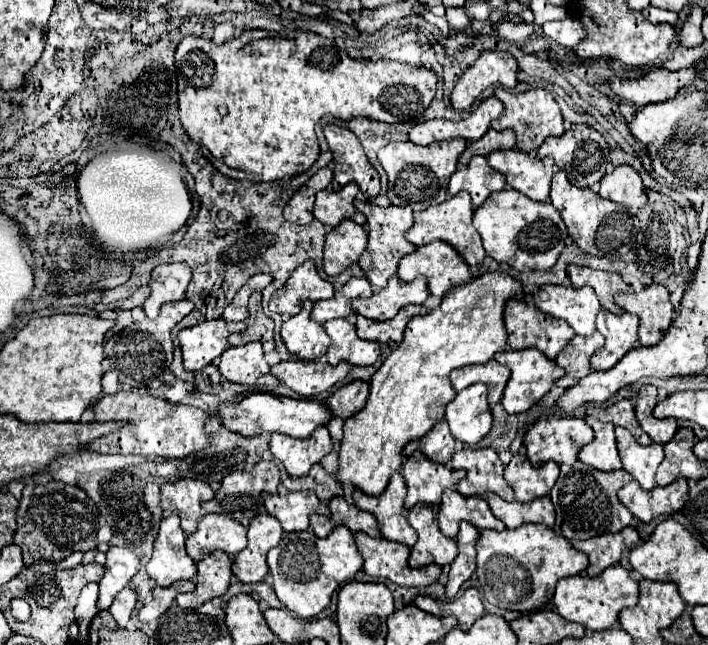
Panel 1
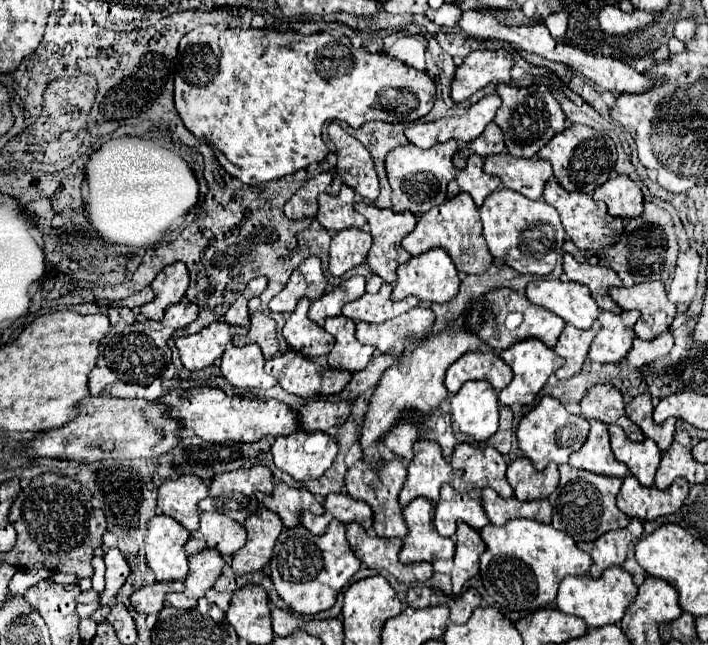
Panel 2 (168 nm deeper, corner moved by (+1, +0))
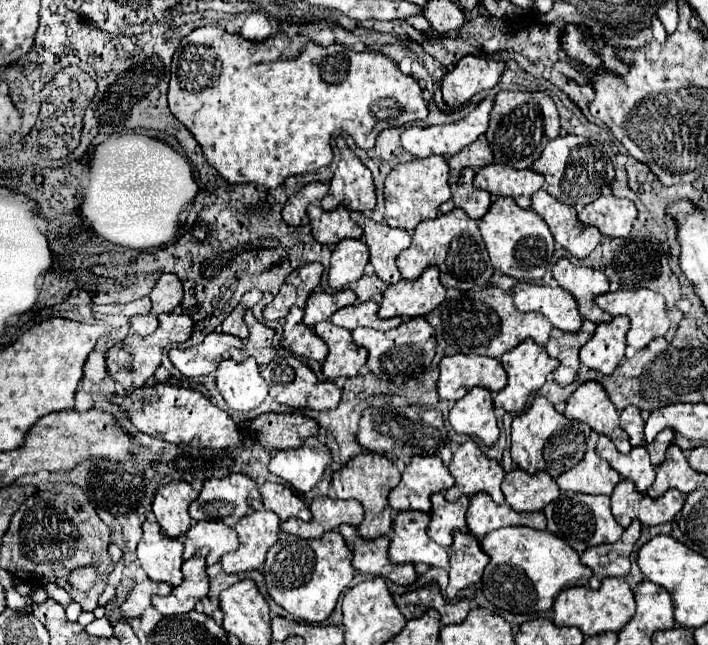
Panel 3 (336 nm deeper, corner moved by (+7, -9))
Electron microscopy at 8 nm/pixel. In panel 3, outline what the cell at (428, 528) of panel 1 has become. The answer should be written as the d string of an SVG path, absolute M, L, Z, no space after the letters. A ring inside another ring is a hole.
M399 511L393 521L389 559L393 563L423 563L447 567L449 555L427 537L429 515L421 511Z

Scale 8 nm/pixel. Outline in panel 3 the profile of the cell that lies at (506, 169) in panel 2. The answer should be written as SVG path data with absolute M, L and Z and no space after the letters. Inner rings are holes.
M487 165L477 171L473 185L477 189L489 191L493 197L511 197L511 199L515 199L515 203L519 207L527 209L527 207L531 207L531 195L543 187L543 181L545 181L543 175L535 173L533 169L513 169L507 165Z

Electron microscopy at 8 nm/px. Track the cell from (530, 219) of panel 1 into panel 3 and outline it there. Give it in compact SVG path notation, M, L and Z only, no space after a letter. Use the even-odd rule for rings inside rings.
M493 199L485 217L479 219L479 229L497 271L527 283L543 279L553 259L555 241L547 223L533 209L521 209L511 199Z

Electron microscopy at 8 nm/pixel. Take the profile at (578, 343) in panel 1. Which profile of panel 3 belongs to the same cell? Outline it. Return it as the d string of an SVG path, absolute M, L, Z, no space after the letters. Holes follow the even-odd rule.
M587 325L581 327L581 331L575 333L567 333L567 331L559 331L553 329L551 331L551 339L547 341L547 353L555 359L561 361L563 367L579 367L579 349L583 345L583 333L587 331Z

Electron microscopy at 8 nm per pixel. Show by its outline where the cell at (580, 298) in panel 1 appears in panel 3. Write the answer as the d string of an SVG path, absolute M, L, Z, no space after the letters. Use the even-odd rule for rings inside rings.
M517 283L513 287L513 303L519 311L543 313L553 327L563 331L577 331L583 321L575 297L561 287Z

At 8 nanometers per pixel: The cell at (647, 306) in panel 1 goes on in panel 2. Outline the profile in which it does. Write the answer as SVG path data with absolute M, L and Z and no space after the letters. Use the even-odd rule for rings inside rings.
M643 282L637 288L613 288L609 296L623 308L623 310L639 310L641 318L635 324L635 334L641 340L655 340L663 334L673 318L675 318L675 304L669 302L663 282Z

